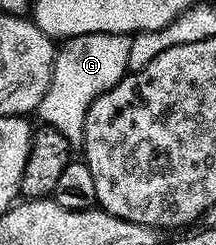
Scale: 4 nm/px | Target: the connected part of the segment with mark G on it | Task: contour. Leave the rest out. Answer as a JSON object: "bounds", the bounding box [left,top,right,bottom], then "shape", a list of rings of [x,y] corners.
{"bounds":[37,34,131,145],"shape":[[[81,34],[66,40],[54,56],[51,85],[37,110],[41,121],[58,129],[71,145],[80,144],[85,132],[87,109],[97,96],[111,90],[128,72],[131,43],[130,36],[121,34]]]}

